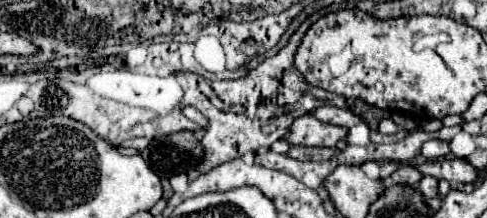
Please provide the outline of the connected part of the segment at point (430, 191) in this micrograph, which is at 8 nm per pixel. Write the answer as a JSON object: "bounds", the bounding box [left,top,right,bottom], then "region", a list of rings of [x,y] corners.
{"bounds":[417,176,439,198],"region":[[[423,176],[423,180],[419,182],[417,188],[423,192],[425,198],[437,198],[437,194],[439,194],[439,190],[437,190],[437,180],[435,180],[433,176]]]}

